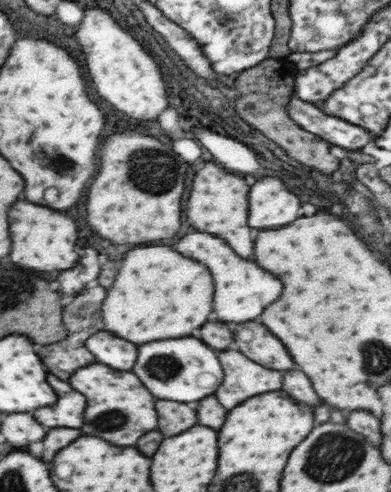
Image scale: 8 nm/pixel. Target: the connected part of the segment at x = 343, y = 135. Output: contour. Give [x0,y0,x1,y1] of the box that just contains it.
[286,95,372,151]

